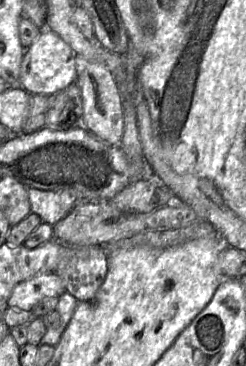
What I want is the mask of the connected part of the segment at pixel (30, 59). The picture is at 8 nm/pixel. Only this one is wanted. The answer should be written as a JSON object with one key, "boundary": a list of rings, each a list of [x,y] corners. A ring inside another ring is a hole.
{"boundary":[[[42,29],[34,43],[25,49],[20,69],[20,85],[31,95],[54,95],[77,82],[77,56],[58,34]]]}

